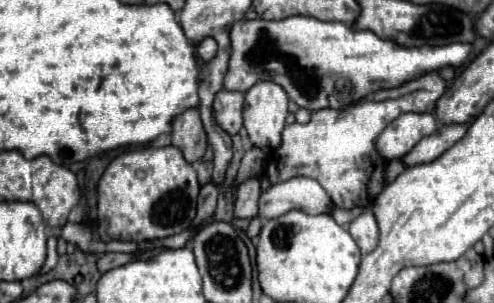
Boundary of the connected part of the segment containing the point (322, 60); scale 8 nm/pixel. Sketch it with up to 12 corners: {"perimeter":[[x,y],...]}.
{"perimeter":[[312,17],[240,21],[224,89],[280,85],[308,111],[460,67]]}

